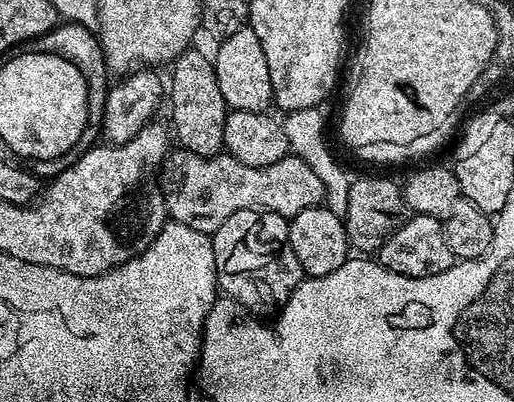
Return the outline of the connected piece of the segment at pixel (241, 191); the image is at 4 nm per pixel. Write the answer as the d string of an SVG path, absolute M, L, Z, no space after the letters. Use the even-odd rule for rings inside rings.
M171 150L161 169L161 191L168 217L174 223L208 234L215 233L221 222L225 222L229 214L237 214L237 210L261 208L290 218L306 208L320 207L325 200L321 178L294 154L288 154L281 162L273 162L273 166L254 168L226 154L198 156Z

